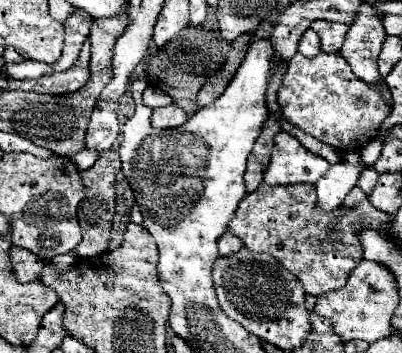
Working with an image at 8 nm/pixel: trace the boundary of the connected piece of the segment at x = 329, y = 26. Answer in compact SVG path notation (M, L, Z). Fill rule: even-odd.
M313 21L311 29L319 35L323 53L337 53L343 45L345 33L349 31L349 25L331 23L331 21Z

